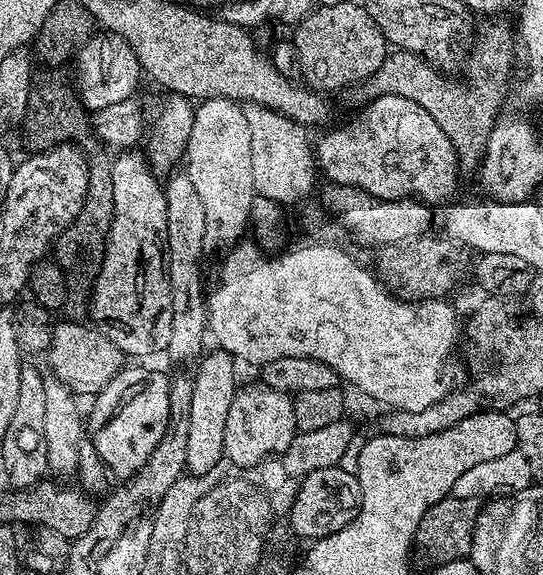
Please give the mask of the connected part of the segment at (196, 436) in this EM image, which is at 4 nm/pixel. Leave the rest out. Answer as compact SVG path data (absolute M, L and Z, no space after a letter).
M218 348L208 349L198 359L195 374L193 373L193 396L189 408L189 432L187 433L187 469L188 475L209 472L218 462L224 461L223 445L225 444L225 420L229 416L229 404L237 389L235 382L236 359L227 351Z

